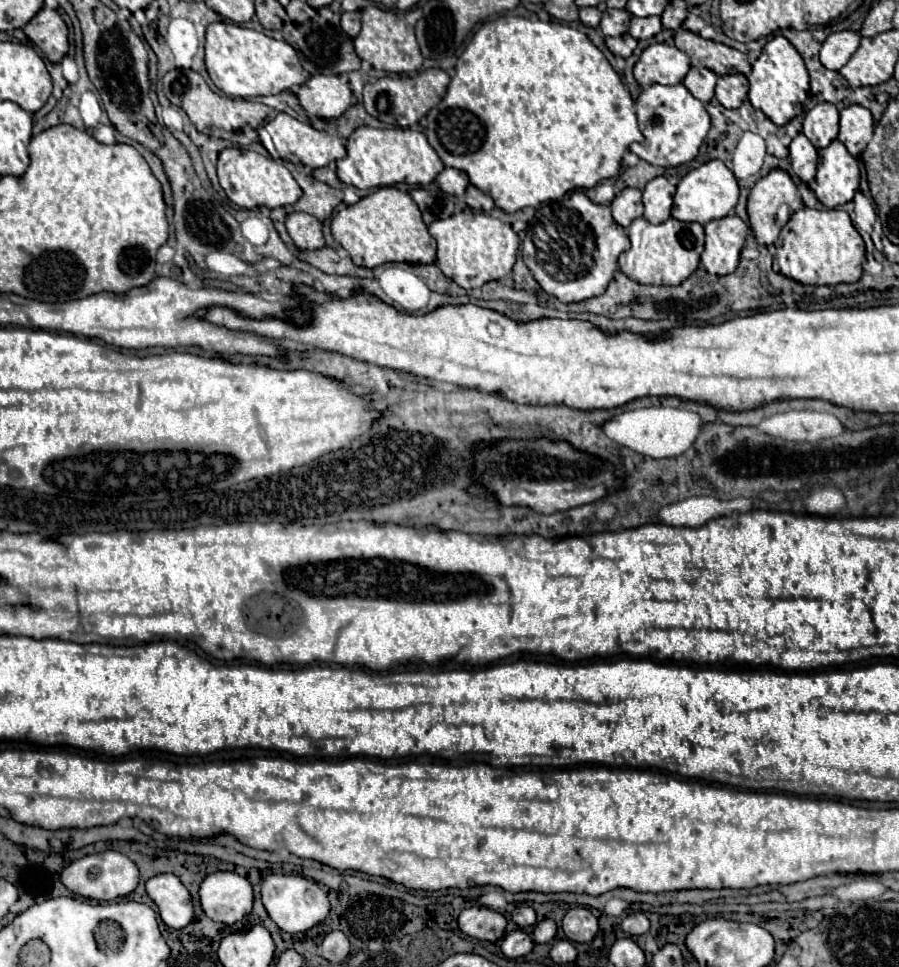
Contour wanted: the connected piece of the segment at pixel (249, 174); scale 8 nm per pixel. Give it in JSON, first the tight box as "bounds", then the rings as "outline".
{"bounds":[217,147,303,209],"outline":[[[227,147],[219,153],[217,175],[227,197],[241,209],[253,209],[253,207],[275,209],[283,205],[293,205],[303,193],[293,175],[289,173],[289,169],[285,169],[283,165],[275,163],[269,157],[263,157],[255,151],[247,151],[241,147]]]}

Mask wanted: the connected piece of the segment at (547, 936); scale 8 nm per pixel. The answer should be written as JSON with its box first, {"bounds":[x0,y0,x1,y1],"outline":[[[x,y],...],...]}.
{"bounds":[533,919,557,943],"outline":[[[545,919],[545,921],[539,921],[535,925],[535,931],[533,931],[533,941],[535,943],[547,943],[555,937],[557,933],[557,925],[553,919]]]}

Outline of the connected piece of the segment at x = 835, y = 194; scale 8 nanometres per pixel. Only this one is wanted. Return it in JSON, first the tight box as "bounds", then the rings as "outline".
{"bounds":[813,141,859,207],"outline":[[[841,141],[819,149],[819,167],[813,191],[825,207],[845,205],[859,189],[859,165]]]}

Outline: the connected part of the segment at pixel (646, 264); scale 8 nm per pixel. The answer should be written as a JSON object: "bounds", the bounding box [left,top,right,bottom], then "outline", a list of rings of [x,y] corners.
{"bounds":[619,217,705,285],"outline":[[[643,217],[635,219],[627,229],[631,249],[621,253],[619,269],[633,281],[643,285],[679,285],[699,267],[699,255],[703,251],[705,233],[699,223],[683,223],[667,219],[659,225],[651,225]]]}

